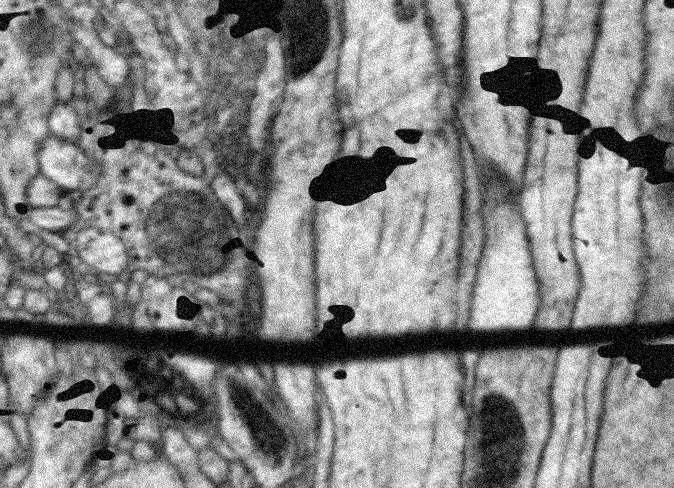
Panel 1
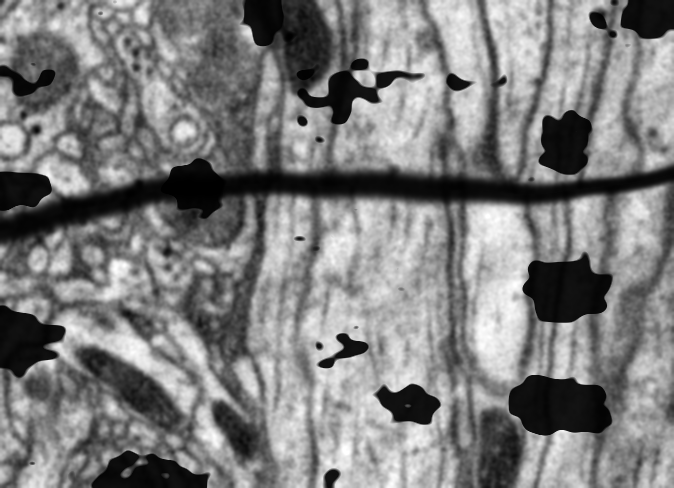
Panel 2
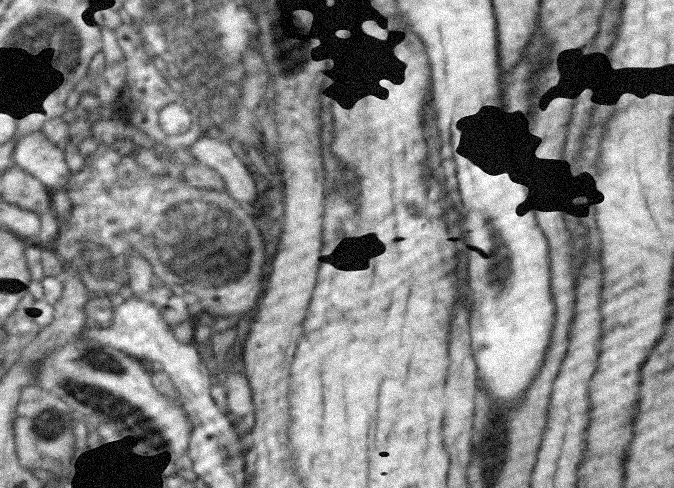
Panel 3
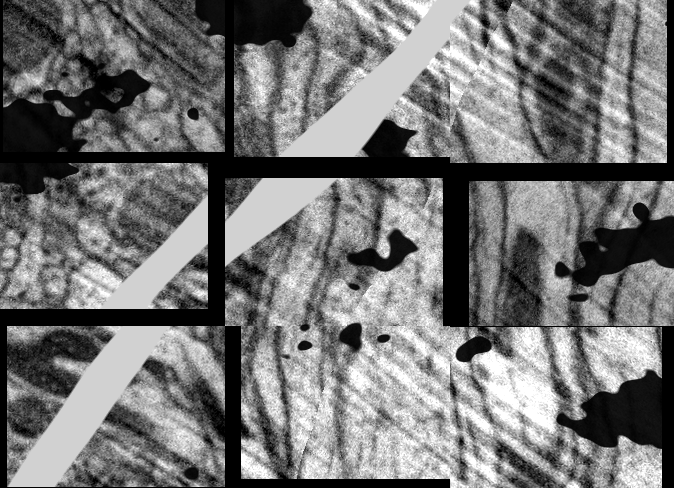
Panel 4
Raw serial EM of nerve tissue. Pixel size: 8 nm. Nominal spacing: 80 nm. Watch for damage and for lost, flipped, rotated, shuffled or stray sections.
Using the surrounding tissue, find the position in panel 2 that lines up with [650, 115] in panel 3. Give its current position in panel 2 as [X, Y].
[663, 154]

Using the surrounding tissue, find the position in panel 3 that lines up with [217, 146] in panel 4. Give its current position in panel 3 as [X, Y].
[235, 168]

